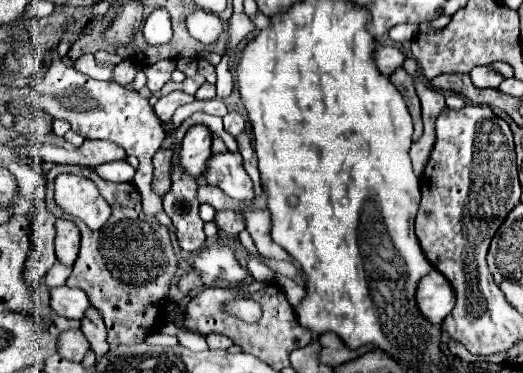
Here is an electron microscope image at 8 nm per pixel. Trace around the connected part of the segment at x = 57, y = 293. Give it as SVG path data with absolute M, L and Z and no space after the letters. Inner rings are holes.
M56 286L56 288L50 288L50 308L60 316L80 320L86 308L90 308L90 300L86 292L82 292L82 288Z

